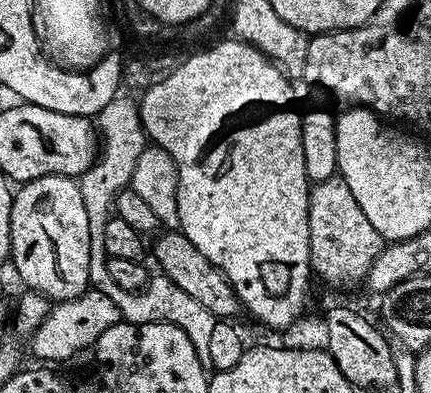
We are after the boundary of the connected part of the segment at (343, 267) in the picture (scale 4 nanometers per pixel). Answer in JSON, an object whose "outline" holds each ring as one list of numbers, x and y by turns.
{"outline":[[341,176,317,180,308,193,308,233,312,271,332,284,356,284,365,279,386,243,354,199]]}

